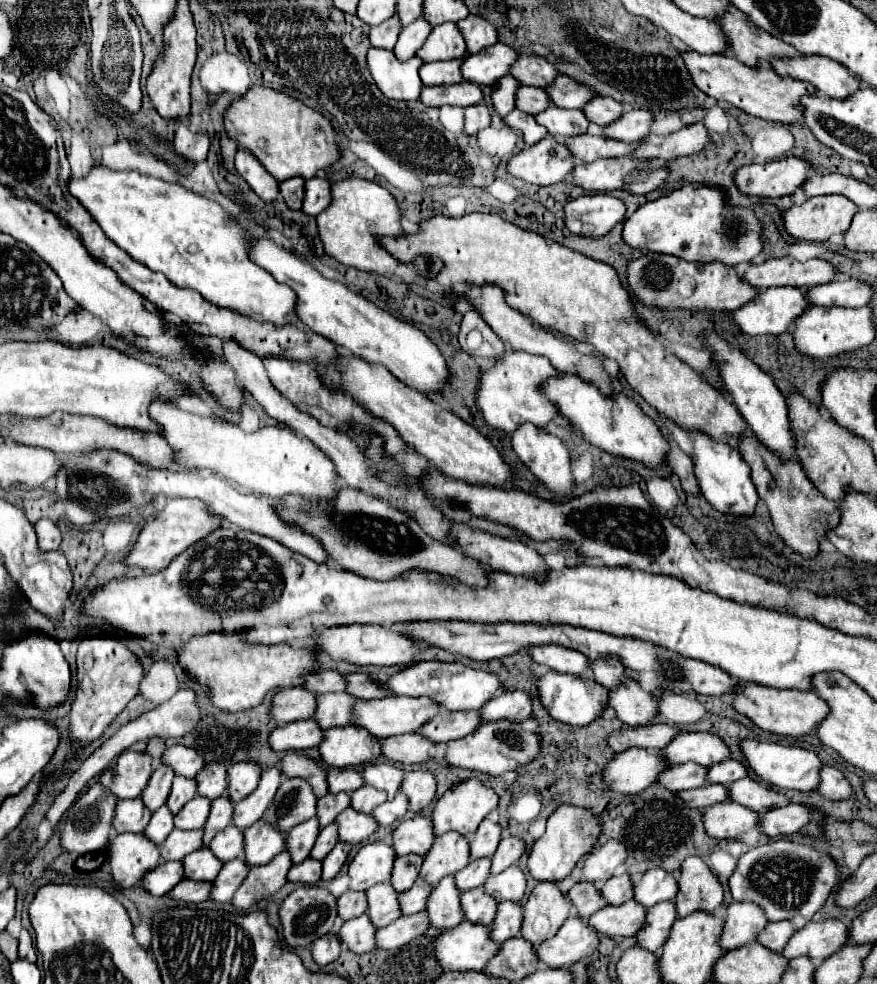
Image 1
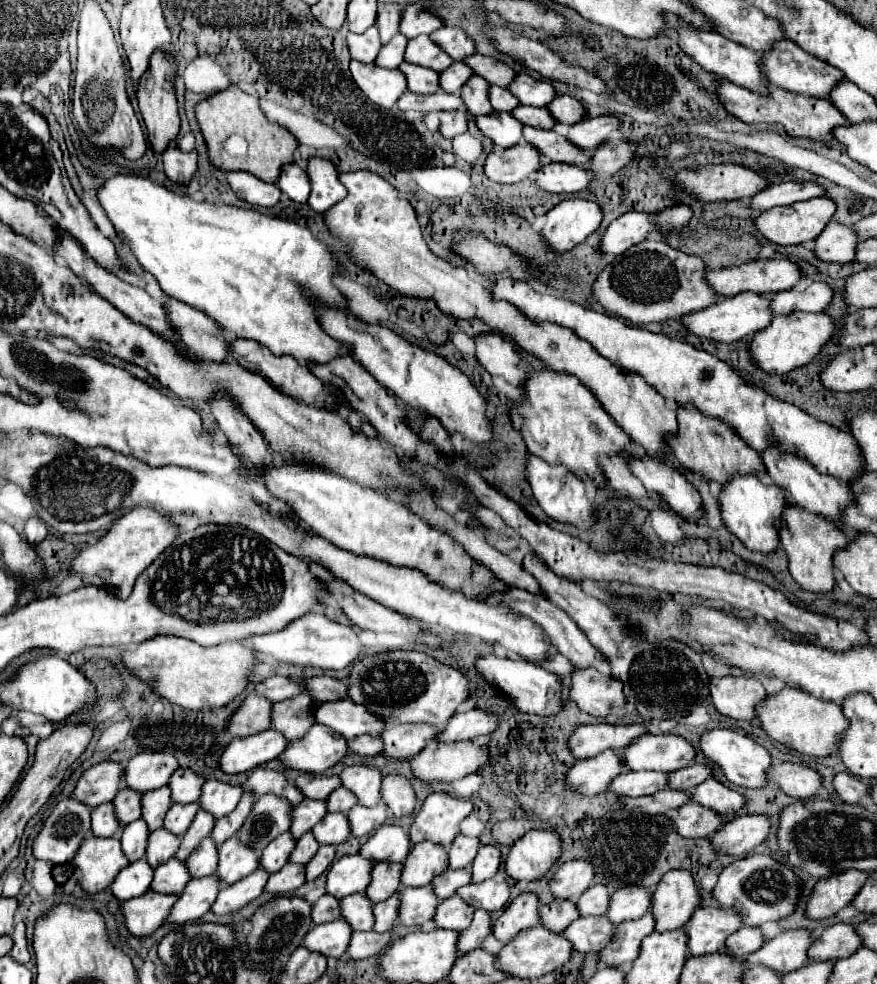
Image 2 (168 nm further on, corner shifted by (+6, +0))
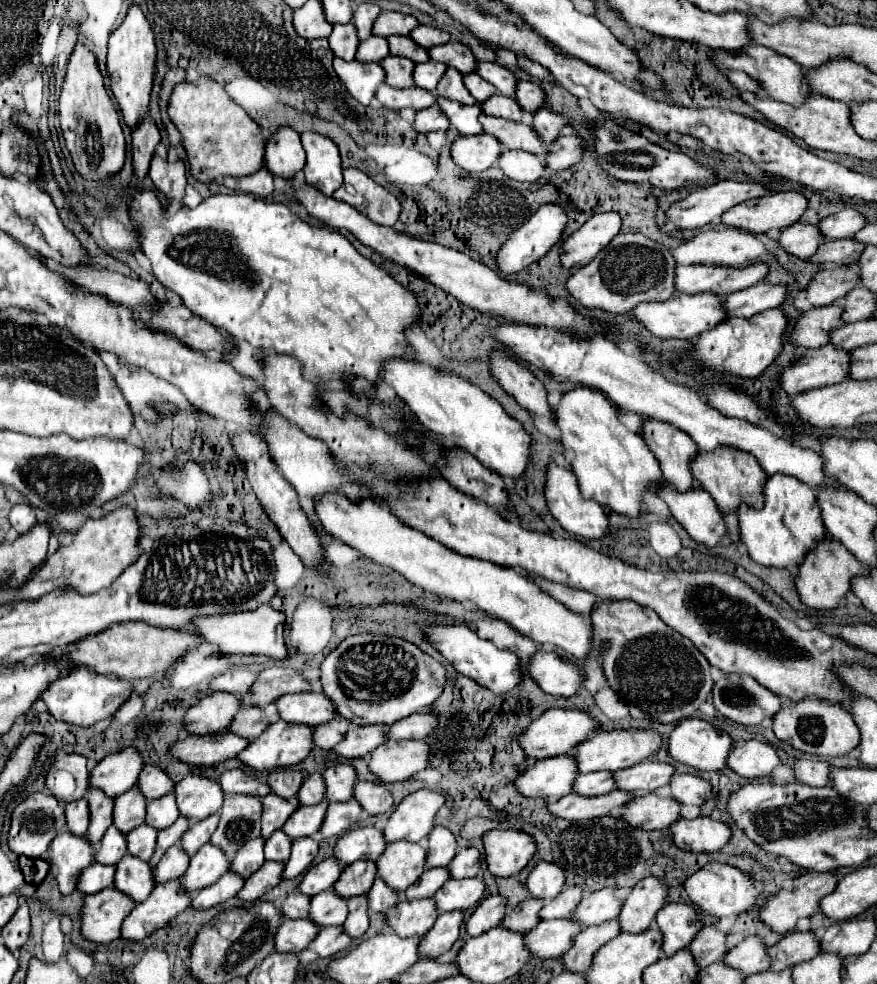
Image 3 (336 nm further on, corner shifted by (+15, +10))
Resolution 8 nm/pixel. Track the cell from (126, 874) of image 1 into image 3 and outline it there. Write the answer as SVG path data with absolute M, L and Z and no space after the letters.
M62 831L56 835L48 849L48 861L50 865L58 867L58 889L64 895L70 895L76 891L76 881L82 873L92 863L92 853L94 847L88 843L86 837L76 837L74 833Z

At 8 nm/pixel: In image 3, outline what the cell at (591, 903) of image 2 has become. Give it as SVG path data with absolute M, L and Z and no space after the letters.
M566 887L556 899L548 901L544 909L540 911L542 919L560 919L560 917L570 917L572 909L582 901L582 889L576 887Z

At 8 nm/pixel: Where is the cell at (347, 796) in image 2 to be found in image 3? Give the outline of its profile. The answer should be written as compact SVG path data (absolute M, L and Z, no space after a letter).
M312 773L304 779L298 799L302 801L302 805L316 805L324 799L324 779L320 773Z

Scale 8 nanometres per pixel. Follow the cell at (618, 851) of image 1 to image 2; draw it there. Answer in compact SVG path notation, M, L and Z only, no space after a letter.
M585 859L575 863L563 863L549 881L549 891L553 899L575 901L593 881L593 865Z

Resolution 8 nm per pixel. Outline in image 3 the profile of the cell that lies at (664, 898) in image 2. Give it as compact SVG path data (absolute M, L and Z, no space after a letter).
M646 877L642 879L618 915L622 931L626 933L640 933L648 929L656 921L656 913L668 899L668 885L660 877Z

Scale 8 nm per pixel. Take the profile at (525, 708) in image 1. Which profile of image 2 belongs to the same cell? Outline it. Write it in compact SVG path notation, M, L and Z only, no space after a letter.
M469 709L469 711L455 713L437 739L451 741L451 743L469 741L469 739L475 739L479 735L489 735L495 727L497 727L495 715L489 715L489 713L479 711L479 709Z

